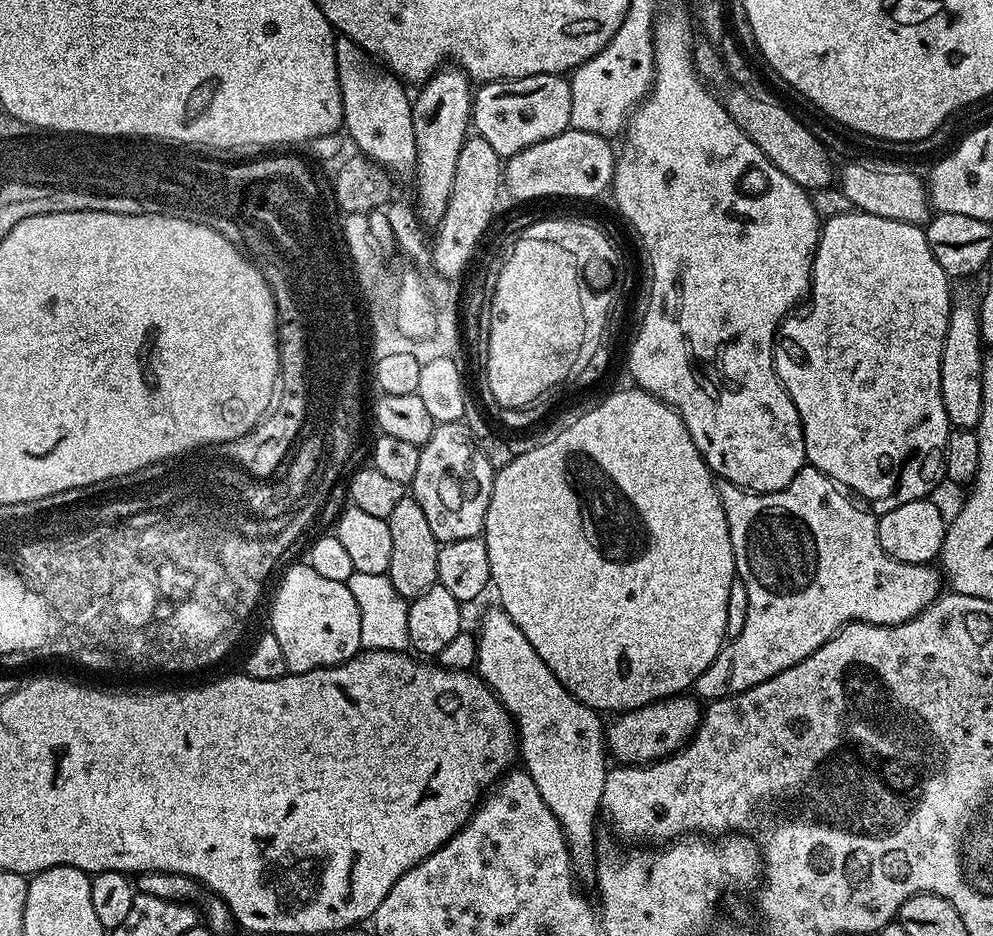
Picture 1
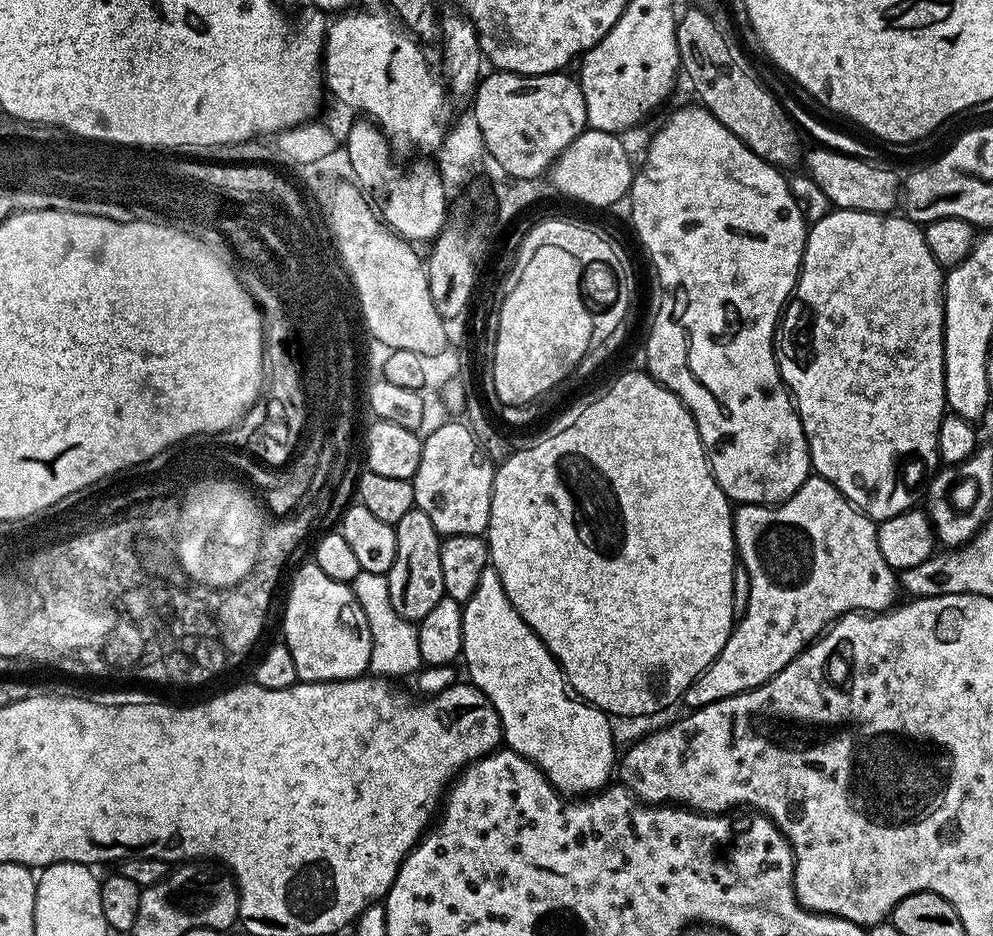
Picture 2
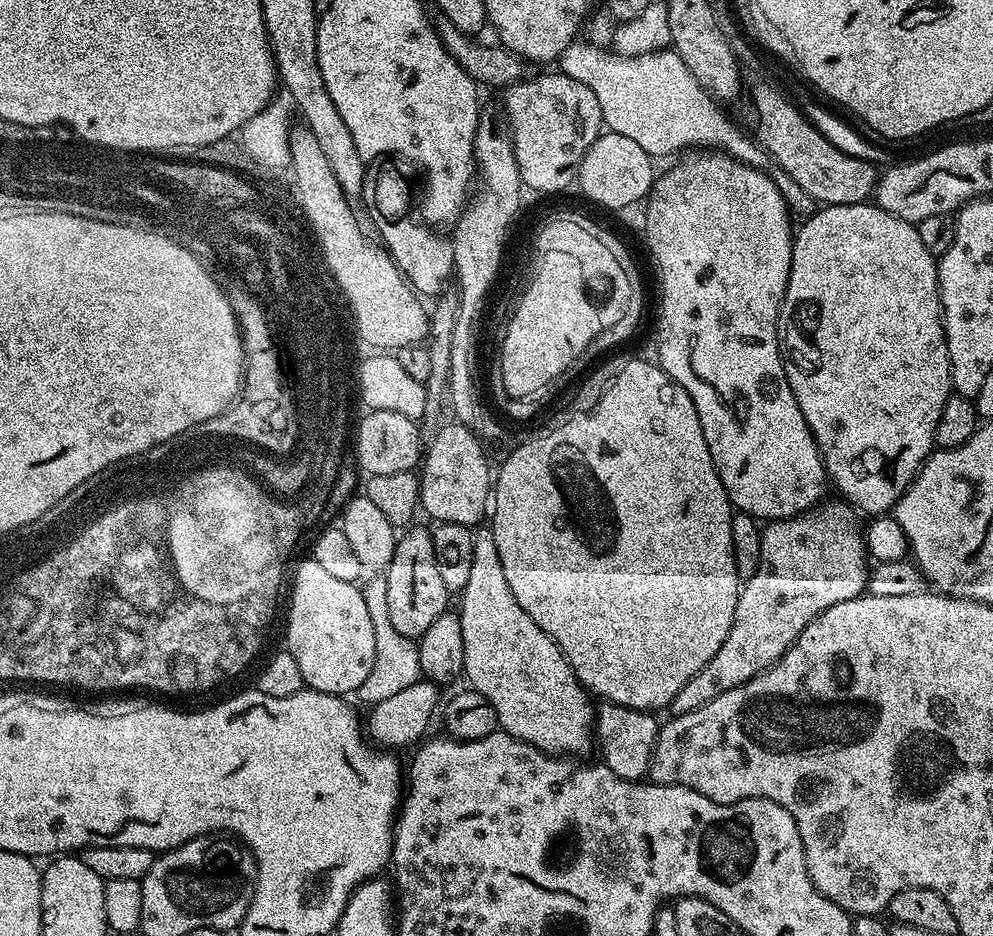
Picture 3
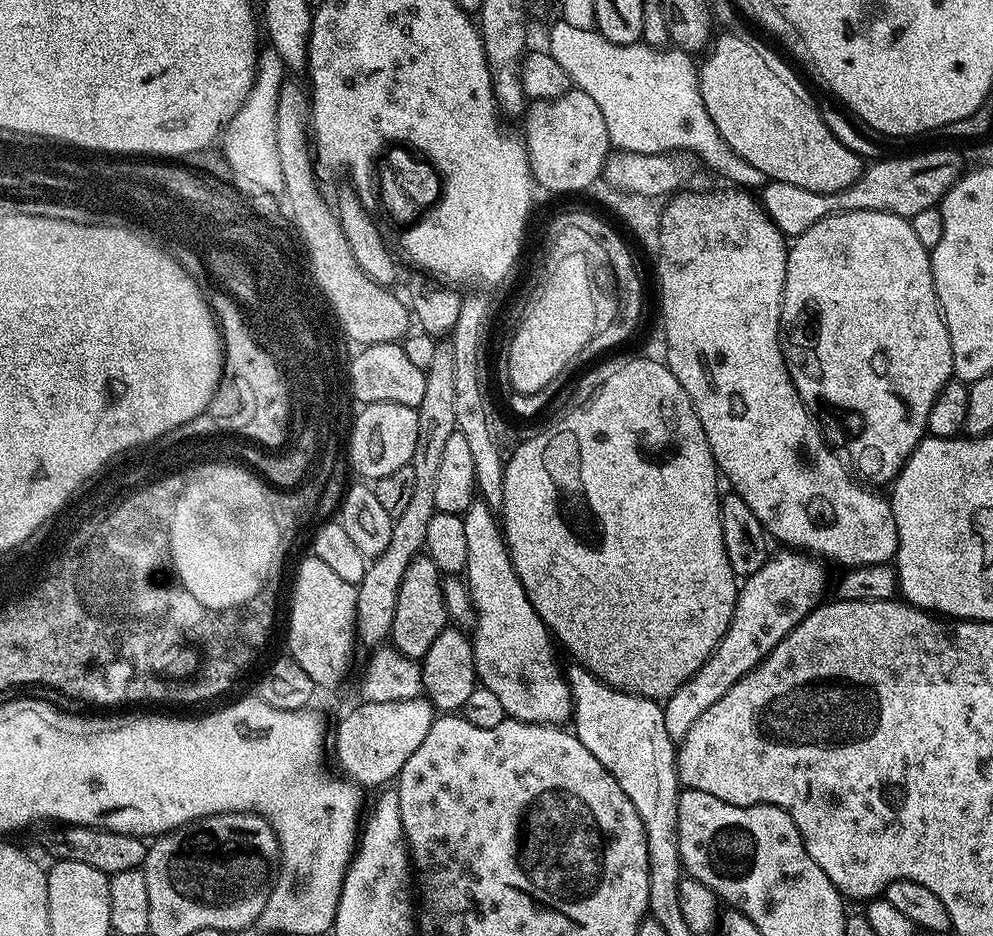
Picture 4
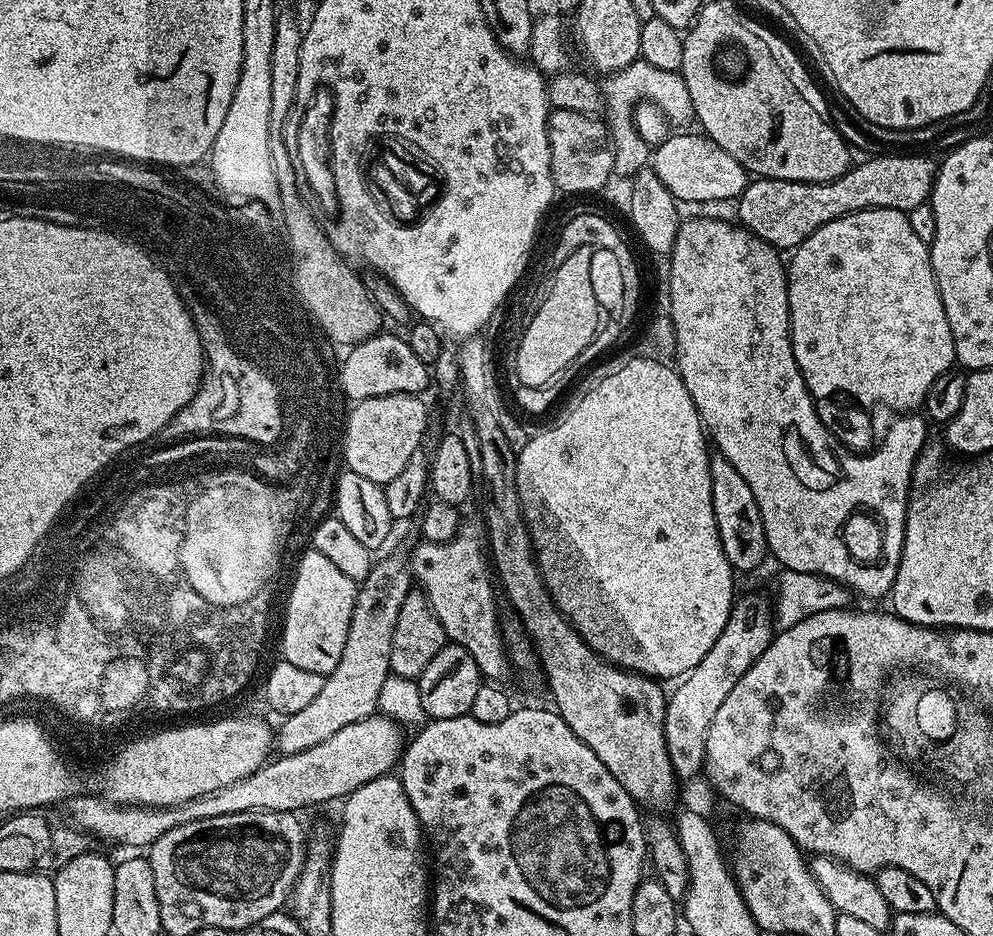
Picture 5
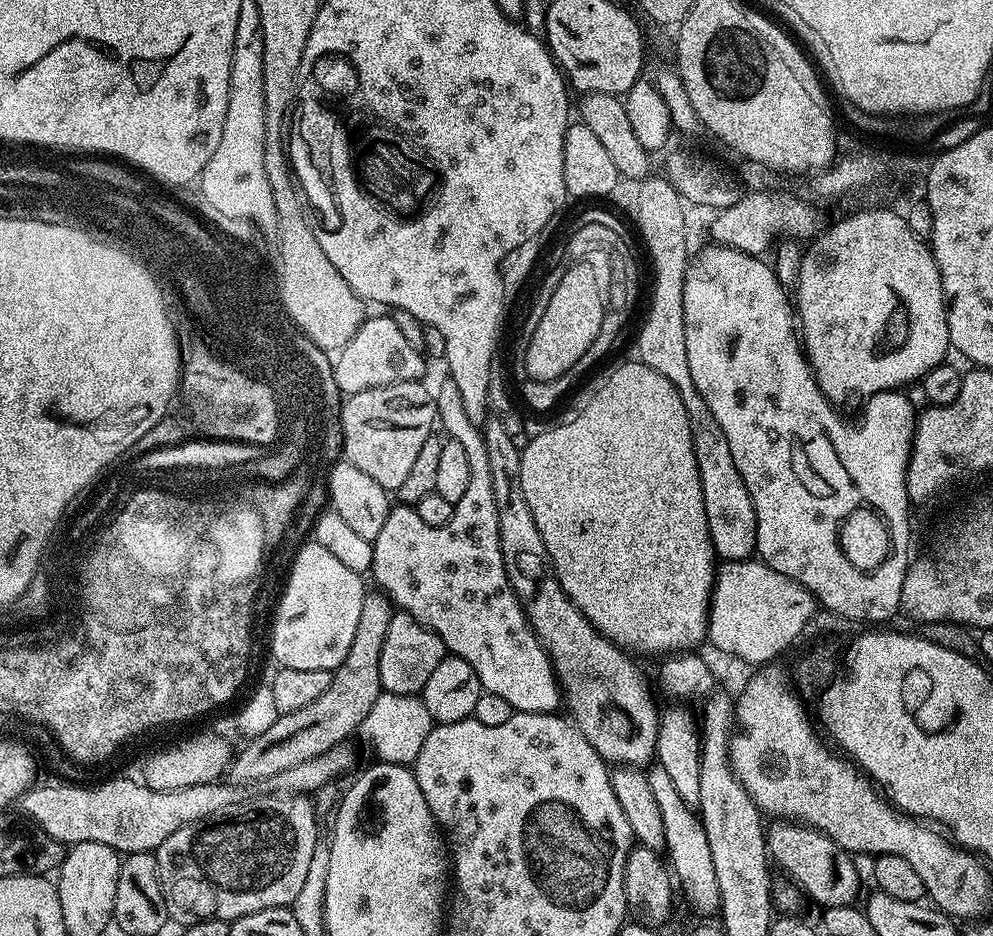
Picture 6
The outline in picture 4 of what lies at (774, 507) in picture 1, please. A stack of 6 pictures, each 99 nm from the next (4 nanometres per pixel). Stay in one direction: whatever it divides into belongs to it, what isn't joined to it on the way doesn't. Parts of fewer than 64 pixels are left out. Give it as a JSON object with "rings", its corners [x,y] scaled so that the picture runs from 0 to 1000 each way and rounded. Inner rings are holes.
{"rings":[[[809,588],[785,589],[790,590],[778,589],[767,605],[767,609],[763,609],[763,613],[752,616],[744,625],[741,634],[741,651],[731,677],[723,686],[713,706],[690,731],[683,733],[683,737],[679,737],[677,744],[668,749],[671,784],[675,784],[677,791],[682,793],[688,791],[691,780],[695,780],[695,776],[699,776],[699,771],[707,767],[707,763],[711,763],[711,759],[715,759],[715,754],[719,754],[719,750],[723,750],[723,746],[727,746],[727,741],[731,741],[731,737],[739,733],[739,729],[747,725],[752,718],[759,718],[779,694],[779,690],[783,690],[783,686],[788,686],[788,682],[792,682],[792,677],[796,677],[796,673],[800,673],[800,669],[804,669],[804,665],[811,662],[818,651],[831,640],[830,631],[833,628],[835,631],[836,628],[836,620],[834,624],[833,618],[830,616],[829,605],[831,604],[821,593]]]}

